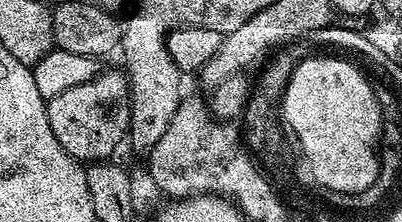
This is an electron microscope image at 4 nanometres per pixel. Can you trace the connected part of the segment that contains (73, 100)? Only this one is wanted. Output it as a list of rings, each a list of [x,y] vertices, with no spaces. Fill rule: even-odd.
[[[102,71],[91,82],[83,82],[83,86],[71,86],[71,90],[63,90],[63,94],[55,94],[55,98],[47,101],[47,122],[51,122],[51,134],[59,138],[59,146],[67,150],[76,160],[82,162],[105,162],[129,135],[129,78],[124,71]]]

